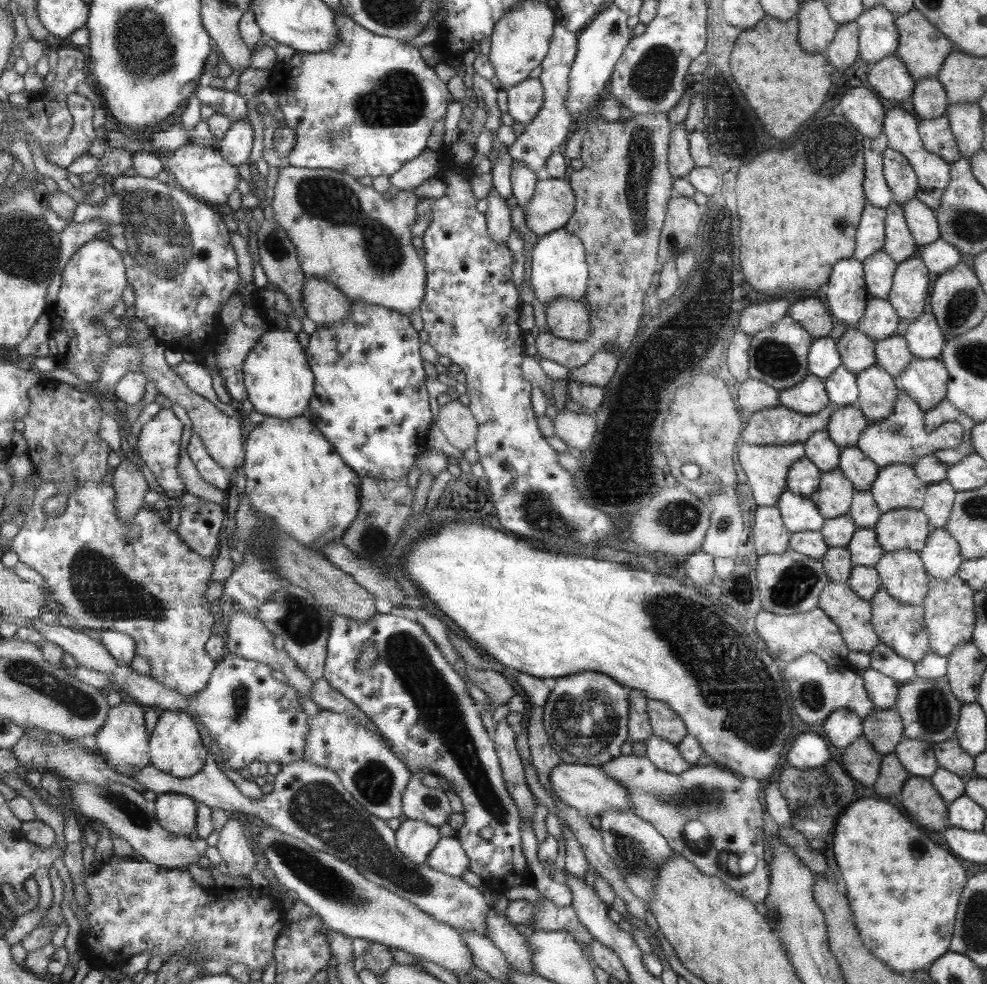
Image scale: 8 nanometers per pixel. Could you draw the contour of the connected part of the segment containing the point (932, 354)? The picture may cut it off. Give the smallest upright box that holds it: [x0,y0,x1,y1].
[903,311,948,359]

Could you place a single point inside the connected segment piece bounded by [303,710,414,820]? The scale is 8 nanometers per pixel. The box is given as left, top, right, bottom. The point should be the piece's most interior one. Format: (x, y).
(375, 776)

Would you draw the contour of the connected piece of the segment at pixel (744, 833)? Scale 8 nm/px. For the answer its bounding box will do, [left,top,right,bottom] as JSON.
[598,755,771,905]

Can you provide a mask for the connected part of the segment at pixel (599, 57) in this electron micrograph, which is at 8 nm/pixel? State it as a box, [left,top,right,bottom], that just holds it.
[564,3,632,125]

